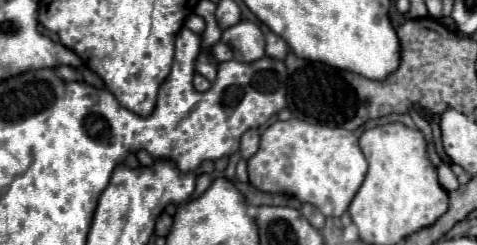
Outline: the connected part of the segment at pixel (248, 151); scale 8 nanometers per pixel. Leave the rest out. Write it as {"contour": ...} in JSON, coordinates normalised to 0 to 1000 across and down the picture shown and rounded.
{"contour":[[[518,531],[505,563],[505,604],[501,604],[505,637],[514,653],[522,653],[539,620],[539,604],[543,604],[543,539],[539,531]]]}

